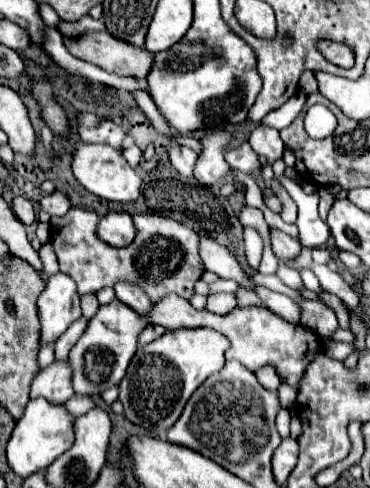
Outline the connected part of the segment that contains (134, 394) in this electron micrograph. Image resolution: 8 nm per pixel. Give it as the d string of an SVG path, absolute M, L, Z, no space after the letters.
M204 327L166 331L160 339L140 347L120 383L120 401L126 419L164 437L180 417L190 395L212 373L224 367L224 353L228 347L230 343L222 333Z

